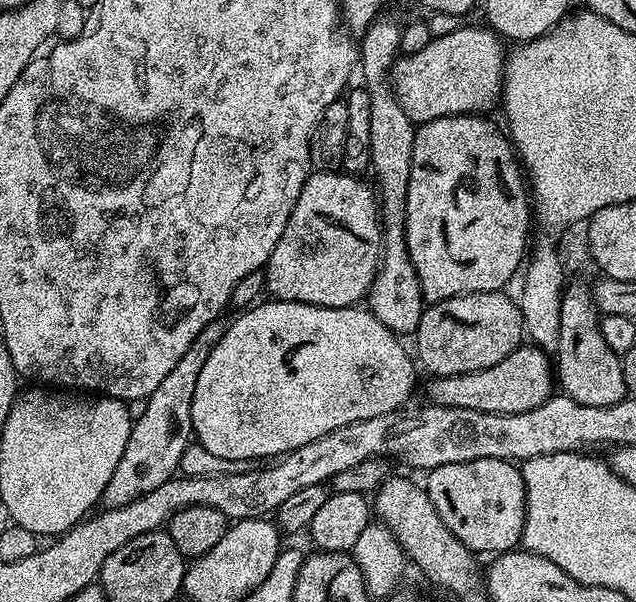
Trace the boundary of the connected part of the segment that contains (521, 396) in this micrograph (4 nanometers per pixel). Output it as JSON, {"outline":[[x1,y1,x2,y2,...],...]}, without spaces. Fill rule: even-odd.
{"outline":[[522,344,511,352,511,356,503,356,499,364,491,364,491,368,483,368,479,372,471,372,473,376,473,406,477,412,492,414,518,414,531,412,531,408,539,408,554,393,555,366,544,349,532,344]]}

